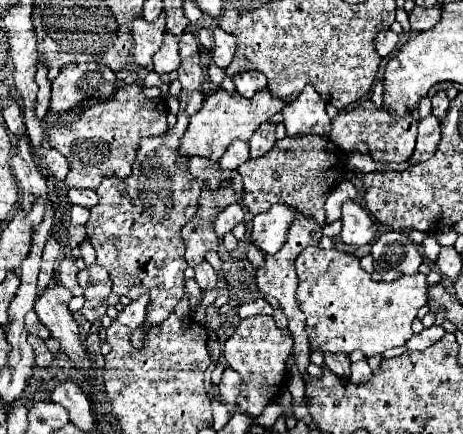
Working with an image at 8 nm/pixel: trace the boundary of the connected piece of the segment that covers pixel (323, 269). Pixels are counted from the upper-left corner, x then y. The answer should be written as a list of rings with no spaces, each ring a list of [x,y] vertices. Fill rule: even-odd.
[[[306,248],[296,258],[296,272],[302,276],[306,336],[312,350],[344,352],[362,350],[366,358],[382,354],[388,348],[404,346],[412,332],[412,320],[428,302],[428,284],[424,274],[402,276],[394,282],[374,282],[360,268],[360,260],[340,250]]]

